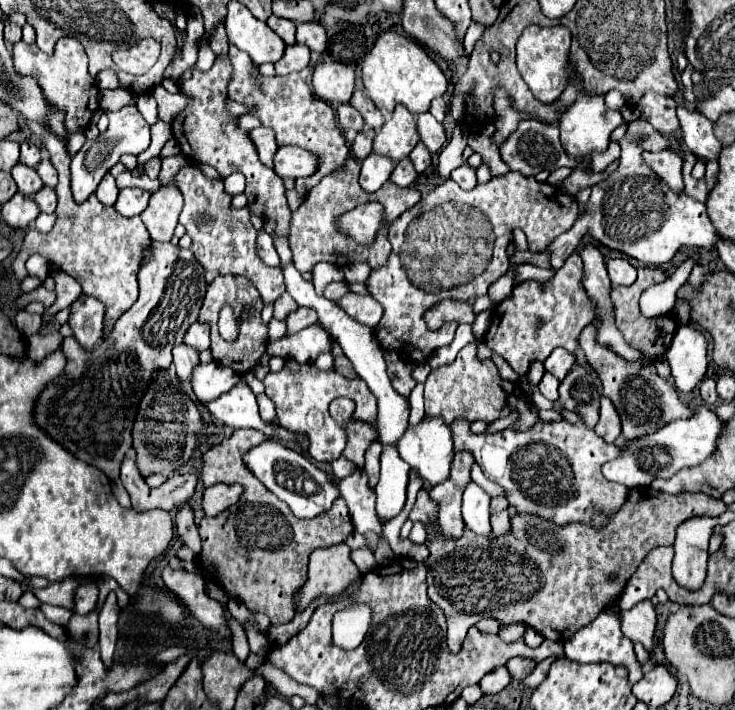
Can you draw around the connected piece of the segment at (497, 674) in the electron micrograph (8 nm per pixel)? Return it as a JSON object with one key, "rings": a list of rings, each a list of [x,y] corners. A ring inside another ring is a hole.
{"rings":[[[499,666],[495,670],[491,670],[489,674],[485,674],[481,680],[479,680],[479,688],[483,694],[497,694],[501,692],[507,684],[511,682],[509,678],[509,672],[505,666]]]}

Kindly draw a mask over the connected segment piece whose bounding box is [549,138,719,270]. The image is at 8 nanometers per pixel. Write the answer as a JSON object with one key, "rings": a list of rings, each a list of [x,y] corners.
{"rings":[[[625,138],[619,140],[619,144],[623,148],[619,168],[607,180],[593,186],[591,198],[585,204],[585,214],[577,218],[571,230],[557,236],[549,244],[551,268],[559,270],[565,258],[569,258],[569,254],[573,254],[573,250],[577,248],[581,232],[589,230],[591,236],[607,248],[633,256],[647,266],[661,266],[669,262],[683,246],[701,246],[713,250],[719,234],[707,216],[705,204],[685,194],[673,194],[669,186],[665,186],[665,182],[661,182],[661,178],[657,178],[657,174],[653,174],[653,170],[649,170],[645,162],[641,162],[643,148],[627,142]]]}

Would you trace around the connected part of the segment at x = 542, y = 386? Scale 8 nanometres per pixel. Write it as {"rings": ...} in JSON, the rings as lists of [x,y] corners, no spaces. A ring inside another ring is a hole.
{"rings":[[[545,372],[545,374],[543,374],[543,380],[539,382],[539,392],[541,392],[547,400],[557,400],[557,398],[559,398],[557,388],[559,388],[559,380],[557,380],[553,374]]]}

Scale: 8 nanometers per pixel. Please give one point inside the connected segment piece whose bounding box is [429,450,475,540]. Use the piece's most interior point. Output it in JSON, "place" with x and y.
{"place":[447,496]}

